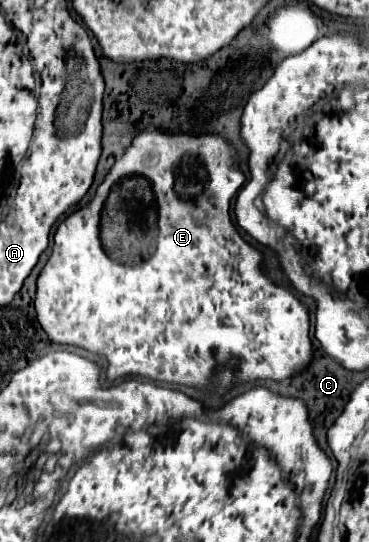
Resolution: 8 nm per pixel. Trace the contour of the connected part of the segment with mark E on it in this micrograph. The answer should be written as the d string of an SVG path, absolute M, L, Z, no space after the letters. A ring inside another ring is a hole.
M149 128L147 132L141 132L131 146L125 150L125 156L121 160L117 160L117 164L111 168L111 172L107 174L107 178L103 180L103 184L97 188L95 198L81 210L73 212L71 216L67 216L59 228L55 230L53 236L53 252L43 268L43 272L37 278L37 300L35 300L35 310L37 310L37 320L41 322L43 330L49 334L51 342L59 342L59 344L75 344L81 346L89 352L99 354L101 358L107 360L107 378L115 380L121 376L145 376L145 378L153 378L159 382L169 382L169 384L183 384L183 386L203 386L205 382L211 382L213 376L213 368L221 364L221 360L225 360L225 356L241 356L241 380L285 380L295 372L301 372L309 360L311 360L311 340L309 340L309 314L307 314L307 306L303 306L294 292L288 287L273 282L265 272L261 272L261 254L251 248L235 230L235 226L231 224L231 216L229 216L229 206L231 206L231 198L235 196L235 192L241 188L241 184L245 182L245 176L239 168L233 168L233 150L227 146L227 142L221 136L185 136L185 134L177 134L177 136L167 136L155 128ZM125 176L147 176L157 204L159 204L159 236L157 236L157 250L151 256L151 260L147 260L141 266L123 266L117 264L115 260L109 260L109 256L103 252L101 240L99 240L99 220L101 220L101 208L109 196L109 190L113 188L113 184L117 182L117 178L125 178Z

